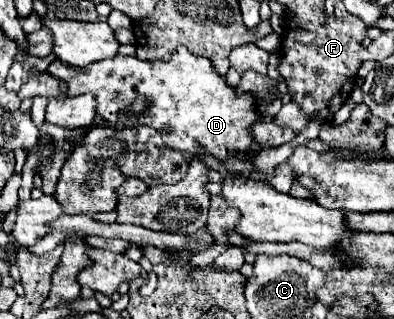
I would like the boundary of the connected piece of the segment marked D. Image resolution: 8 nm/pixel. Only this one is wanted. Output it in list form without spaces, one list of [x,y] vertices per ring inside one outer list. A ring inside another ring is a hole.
[[[183,45],[175,49],[169,61],[141,61],[137,57],[115,55],[107,61],[95,61],[87,65],[87,69],[71,69],[71,65],[63,65],[63,61],[53,61],[47,67],[47,73],[67,83],[69,97],[91,93],[97,99],[97,113],[111,125],[117,125],[119,113],[127,109],[137,95],[143,95],[151,103],[147,113],[139,119],[125,117],[121,125],[149,125],[161,133],[163,143],[169,149],[191,151],[191,141],[199,141],[215,159],[219,159],[221,153],[231,157],[235,149],[251,149],[251,145],[255,145],[251,133],[251,127],[259,121],[255,97],[251,97],[251,93],[235,93],[235,87],[227,85],[225,77],[215,73],[215,67],[207,57],[197,57]]]

